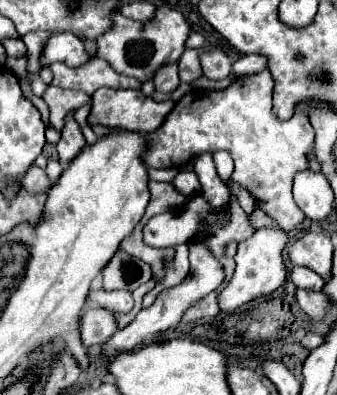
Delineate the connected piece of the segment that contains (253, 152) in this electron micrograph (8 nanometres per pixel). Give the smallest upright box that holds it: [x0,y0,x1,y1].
[142,71,314,233]

